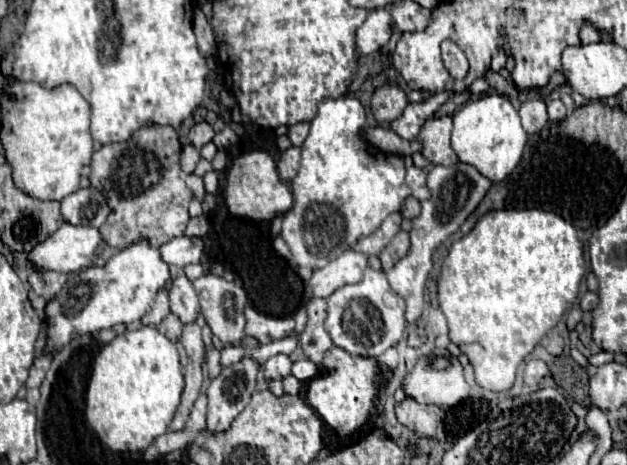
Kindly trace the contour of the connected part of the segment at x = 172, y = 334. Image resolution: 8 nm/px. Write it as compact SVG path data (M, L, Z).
M168 314L160 324L158 330L162 330L162 334L166 334L172 342L178 340L178 318L174 318L174 314Z

